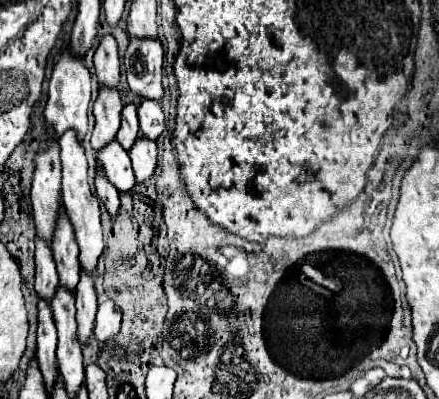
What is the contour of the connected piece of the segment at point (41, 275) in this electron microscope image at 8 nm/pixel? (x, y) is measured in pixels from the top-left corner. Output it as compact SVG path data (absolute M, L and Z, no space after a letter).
M35 241L35 243L37 243L37 249L35 249L35 265L37 265L35 291L43 301L51 303L57 293L57 285L59 285L55 261L53 261L51 249L47 245L41 245L41 241Z

